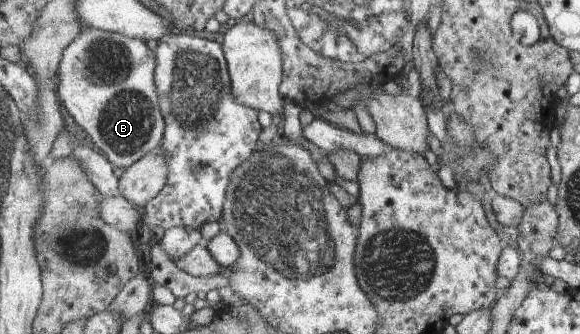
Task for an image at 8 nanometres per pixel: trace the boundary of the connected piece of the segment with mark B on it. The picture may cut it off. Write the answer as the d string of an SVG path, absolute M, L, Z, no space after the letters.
M87 27L66 47L60 63L59 86L56 92L72 118L86 131L95 148L116 167L124 170L144 159L165 140L165 117L159 105L154 71L156 54L146 40Z

